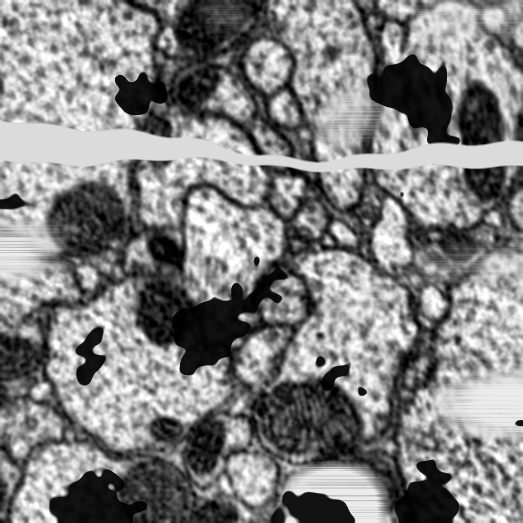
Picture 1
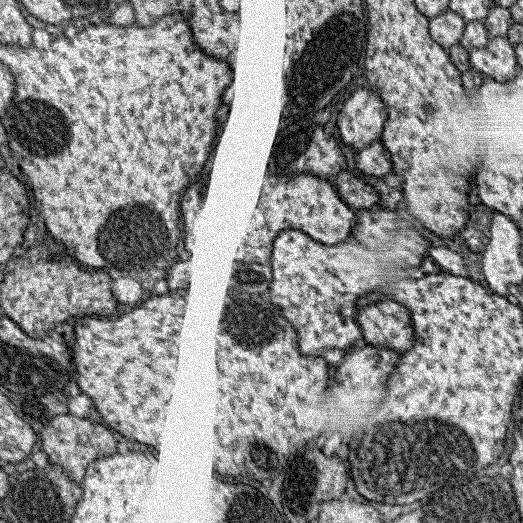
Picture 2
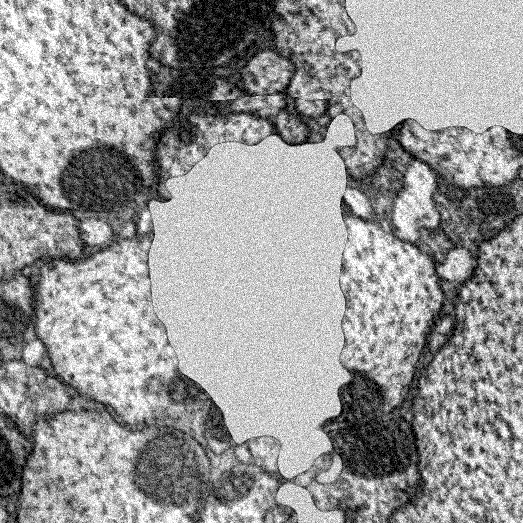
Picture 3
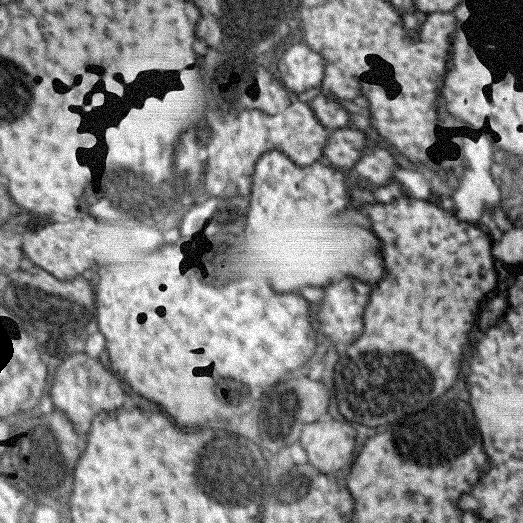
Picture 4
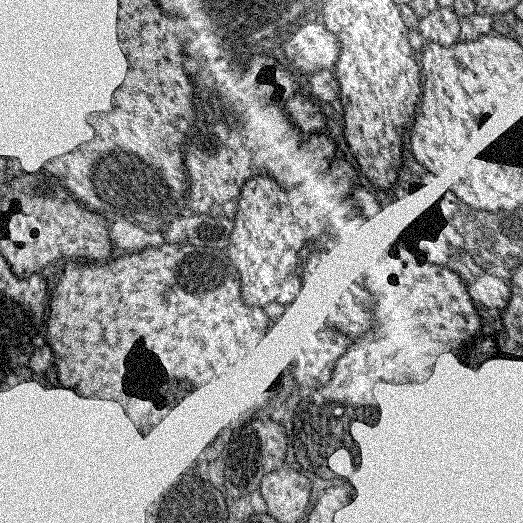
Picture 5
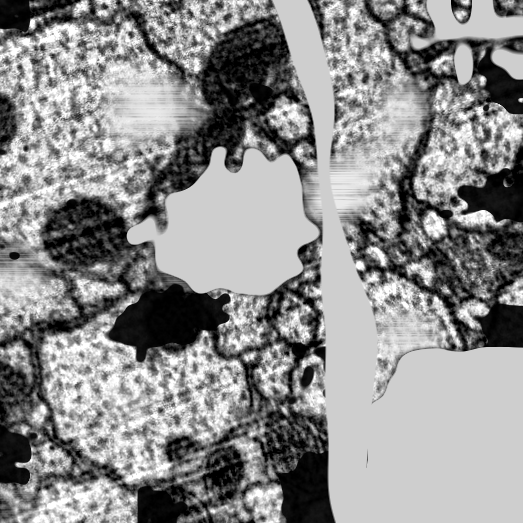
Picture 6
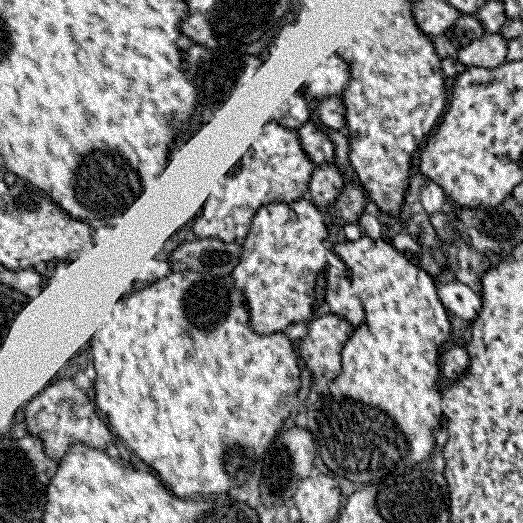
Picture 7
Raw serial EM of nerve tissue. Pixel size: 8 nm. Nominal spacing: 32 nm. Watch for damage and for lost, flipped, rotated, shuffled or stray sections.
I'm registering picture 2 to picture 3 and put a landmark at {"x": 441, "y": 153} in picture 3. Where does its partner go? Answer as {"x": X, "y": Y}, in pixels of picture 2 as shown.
{"x": 519, "y": 206}

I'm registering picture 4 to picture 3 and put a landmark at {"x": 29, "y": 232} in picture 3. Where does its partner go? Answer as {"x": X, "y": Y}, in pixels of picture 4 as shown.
{"x": 83, "y": 242}

